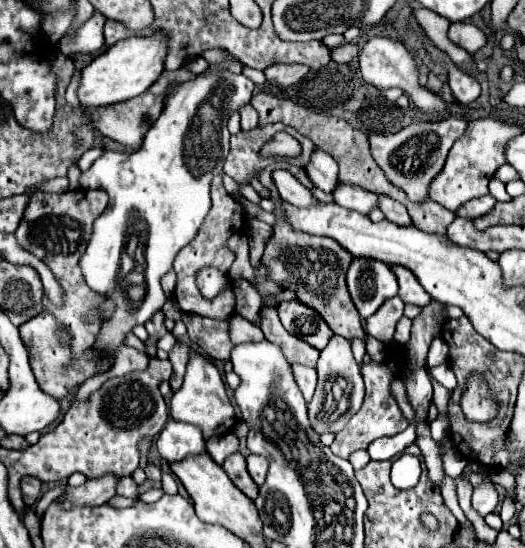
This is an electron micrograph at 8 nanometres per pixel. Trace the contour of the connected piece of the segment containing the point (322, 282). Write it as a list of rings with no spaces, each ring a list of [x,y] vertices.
[[[276,162],[270,164],[257,174],[258,181],[270,191],[270,200],[274,202],[274,214],[276,214],[276,224],[272,226],[272,236],[266,242],[264,256],[262,256],[262,266],[266,268],[268,280],[280,284],[284,290],[292,290],[296,294],[296,300],[314,308],[330,326],[330,330],[346,340],[360,338],[366,342],[366,334],[360,324],[358,310],[352,304],[352,298],[346,288],[346,270],[350,266],[350,252],[346,252],[340,244],[336,244],[332,238],[322,238],[322,236],[312,236],[304,232],[296,232],[288,226],[288,222],[282,216],[280,202],[282,198],[278,196],[278,190],[271,178],[271,173],[276,168],[290,170],[306,188],[312,188],[312,182],[308,180],[306,172],[288,164],[288,162]]]

